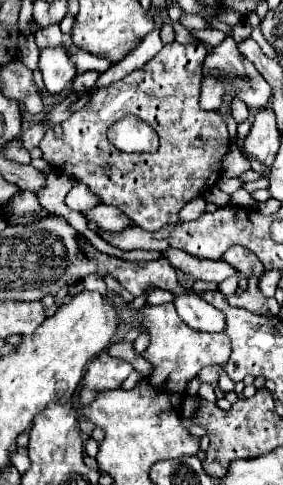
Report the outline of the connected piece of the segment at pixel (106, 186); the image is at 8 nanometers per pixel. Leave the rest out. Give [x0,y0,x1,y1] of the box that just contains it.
[38,45,230,231]

